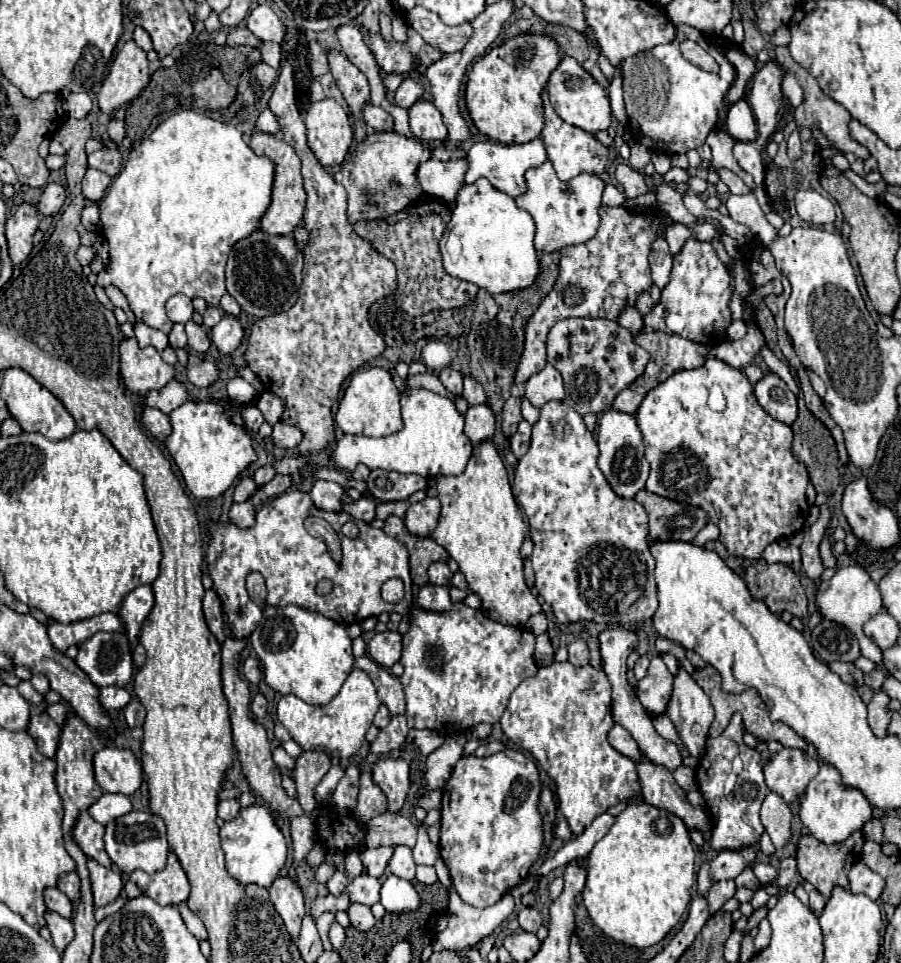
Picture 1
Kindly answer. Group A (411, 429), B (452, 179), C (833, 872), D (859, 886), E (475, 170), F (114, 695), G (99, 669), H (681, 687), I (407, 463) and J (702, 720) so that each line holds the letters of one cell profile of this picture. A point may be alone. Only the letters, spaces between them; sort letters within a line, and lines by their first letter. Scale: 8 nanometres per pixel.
A I
B
C
D
E
F
G
H J

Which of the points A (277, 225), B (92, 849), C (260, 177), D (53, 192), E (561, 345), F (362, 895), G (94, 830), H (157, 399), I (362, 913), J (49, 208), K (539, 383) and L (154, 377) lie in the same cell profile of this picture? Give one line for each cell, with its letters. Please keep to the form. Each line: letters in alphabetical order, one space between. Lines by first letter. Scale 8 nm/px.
A
B G
C
D J
E
F
H
I
K
L

